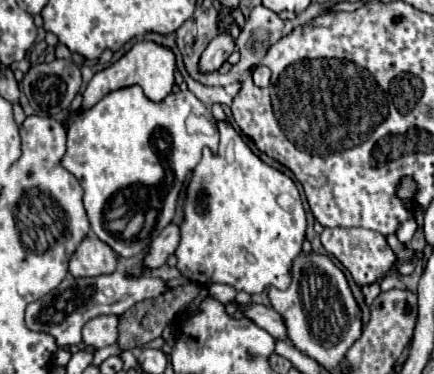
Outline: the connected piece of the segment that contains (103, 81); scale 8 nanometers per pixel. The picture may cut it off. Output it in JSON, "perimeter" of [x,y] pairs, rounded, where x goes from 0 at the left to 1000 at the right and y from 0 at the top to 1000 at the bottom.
{"perimeter":[[[313,110],[304,120],[304,131],[295,142],[286,142],[286,152],[276,152],[258,179],[244,179],[212,206],[212,217],[203,222],[203,233],[189,249],[194,254],[189,286],[203,291],[226,265],[235,265],[244,249],[295,233],[295,227],[323,227],[350,270],[373,270],[401,233],[401,190],[406,190],[406,152],[401,152],[396,131],[359,120],[355,110]]]}

